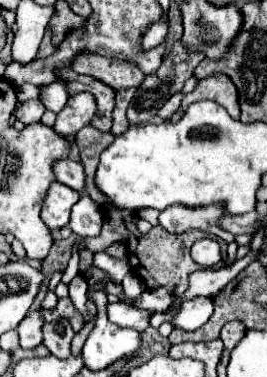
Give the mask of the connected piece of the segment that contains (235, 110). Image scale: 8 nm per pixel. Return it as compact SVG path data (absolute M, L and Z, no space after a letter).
M211 75L207 79L201 79L199 85L195 87L195 91L191 91L183 97L183 103L177 109L177 113L171 117L171 121L179 121L181 115L185 113L185 109L199 99L217 101L219 105L223 105L231 113L233 119L239 119L239 103L237 103L235 85L231 83L231 79L227 79L227 75Z

